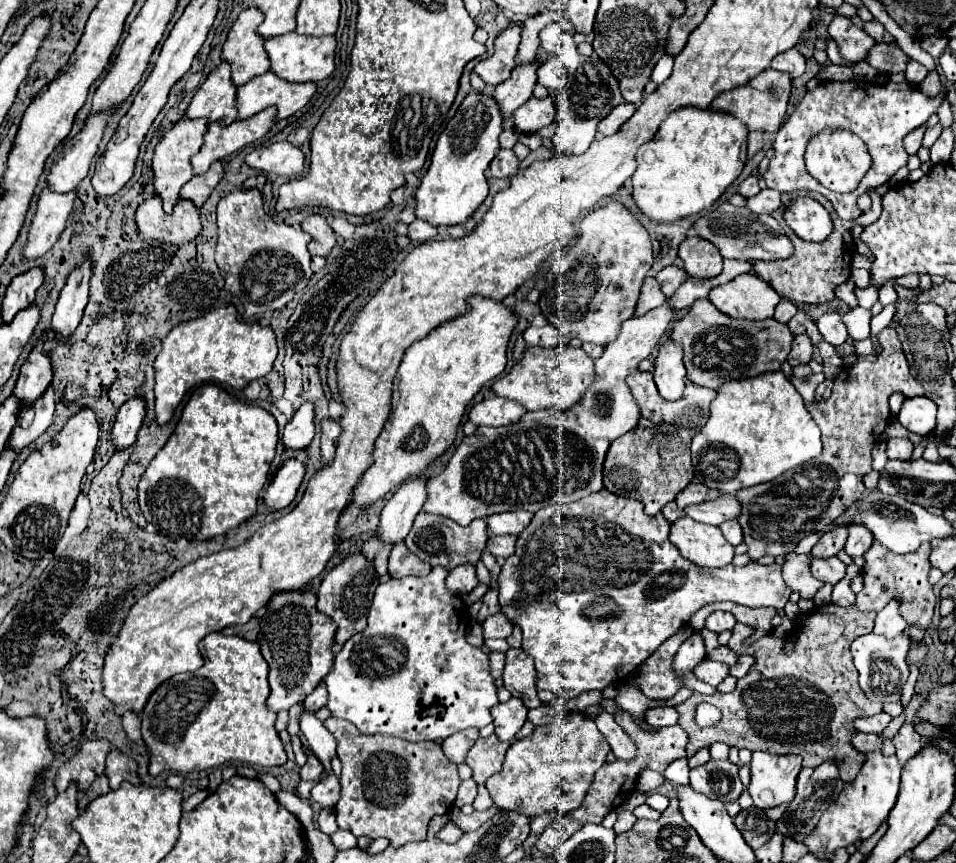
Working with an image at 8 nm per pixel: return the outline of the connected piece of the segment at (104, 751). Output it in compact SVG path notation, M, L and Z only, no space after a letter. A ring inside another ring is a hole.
M106 739L86 741L72 759L60 765L56 773L56 791L66 791L70 781L76 781L78 789L86 791L92 781L104 773L104 761L110 749L112 745Z

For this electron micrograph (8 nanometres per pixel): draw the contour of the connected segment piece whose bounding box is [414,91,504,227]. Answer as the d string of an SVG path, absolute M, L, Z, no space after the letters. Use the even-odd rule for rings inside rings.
M472 91L460 105L460 111L446 125L444 135L440 135L432 153L430 169L424 173L422 183L414 193L416 219L422 219L434 227L450 227L472 217L488 195L486 169L498 151L498 135L502 129L496 101L486 97L486 93Z

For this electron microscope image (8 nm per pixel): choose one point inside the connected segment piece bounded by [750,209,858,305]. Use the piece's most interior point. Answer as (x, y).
(809, 275)

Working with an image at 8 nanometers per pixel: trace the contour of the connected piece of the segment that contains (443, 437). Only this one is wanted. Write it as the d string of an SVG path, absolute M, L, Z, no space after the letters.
M472 295L466 299L468 311L464 315L458 315L450 319L448 323L440 323L436 329L432 329L424 339L416 341L404 355L402 365L394 377L394 395L392 395L392 407L390 417L384 423L382 433L378 435L372 451L372 465L362 473L362 479L354 487L352 503L360 509L368 509L376 499L384 497L398 485L402 485L406 479L428 473L432 461L442 455L452 443L458 433L460 419L466 411L466 405L472 401L472 397L482 389L484 383L498 377L506 367L506 349L510 335L518 323L512 309L508 309L502 301L494 301L482 295Z

